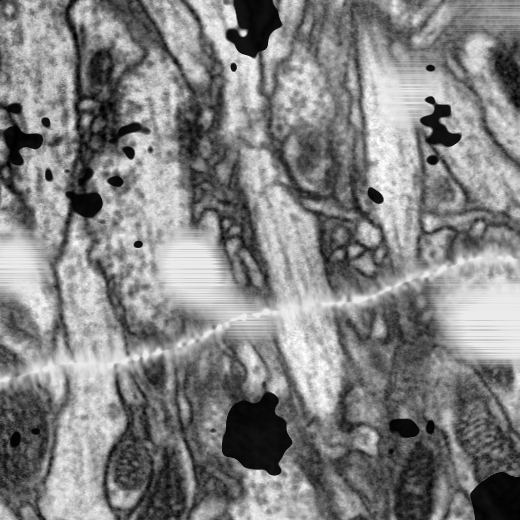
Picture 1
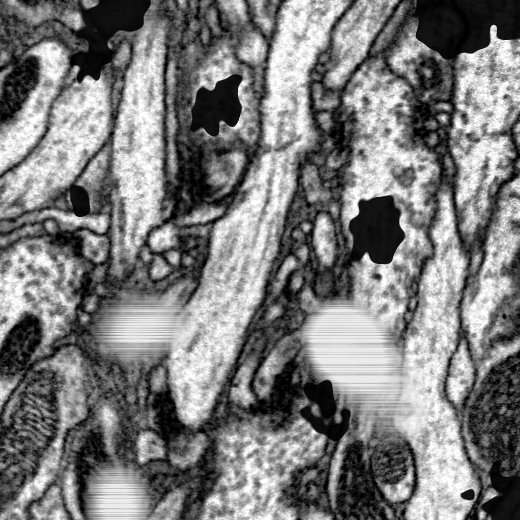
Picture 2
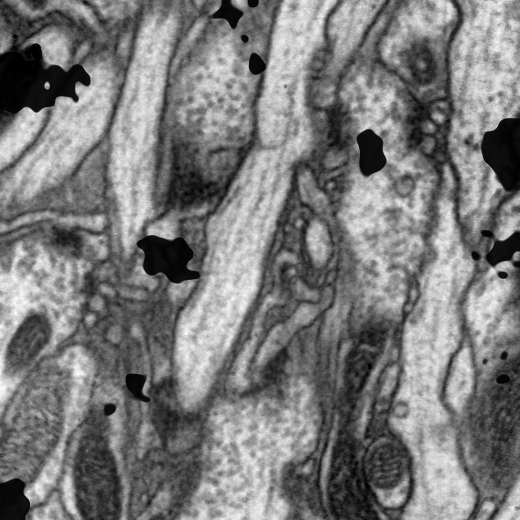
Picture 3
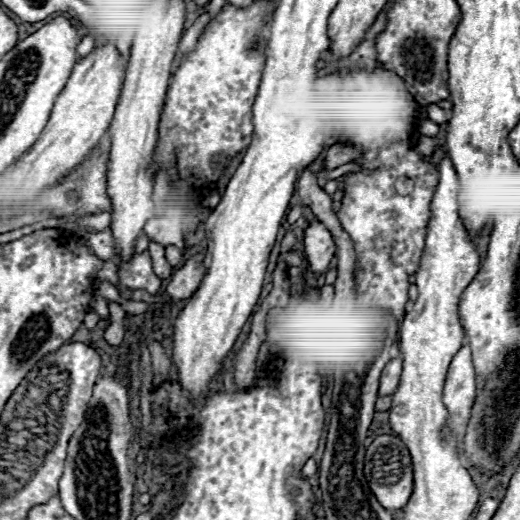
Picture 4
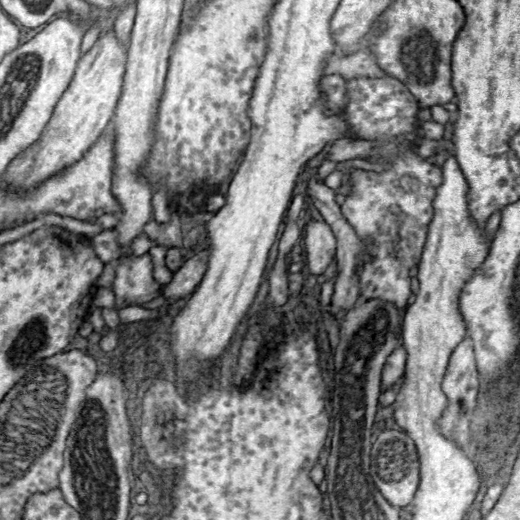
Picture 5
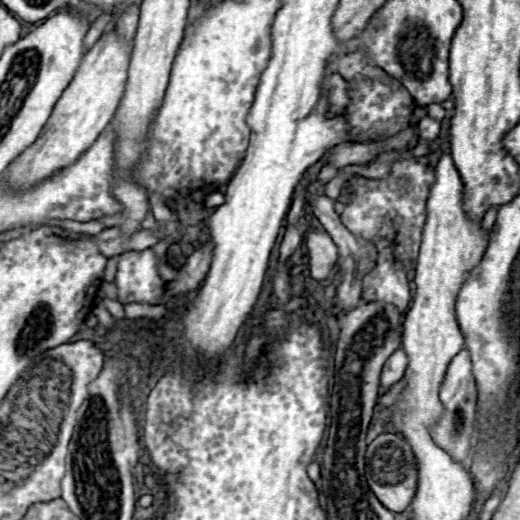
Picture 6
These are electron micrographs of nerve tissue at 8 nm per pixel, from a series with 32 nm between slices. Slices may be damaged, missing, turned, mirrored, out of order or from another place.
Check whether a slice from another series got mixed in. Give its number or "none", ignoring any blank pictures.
none

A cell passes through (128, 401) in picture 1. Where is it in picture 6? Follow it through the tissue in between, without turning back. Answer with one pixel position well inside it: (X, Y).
(395, 369)

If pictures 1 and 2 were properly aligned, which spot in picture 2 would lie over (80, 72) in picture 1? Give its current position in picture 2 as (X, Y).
(451, 80)

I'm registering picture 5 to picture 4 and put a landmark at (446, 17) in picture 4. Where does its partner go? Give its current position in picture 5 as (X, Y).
(449, 20)

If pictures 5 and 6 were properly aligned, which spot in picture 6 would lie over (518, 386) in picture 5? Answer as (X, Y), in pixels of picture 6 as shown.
(516, 397)

